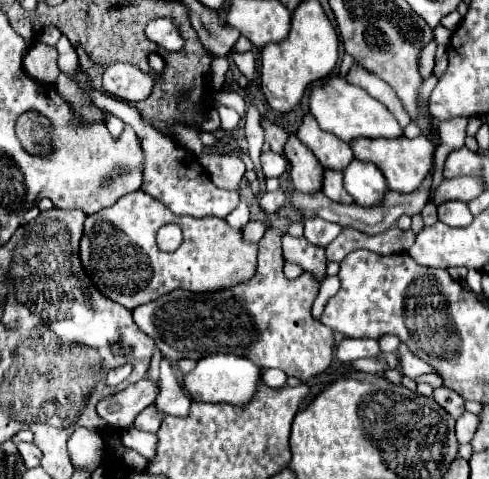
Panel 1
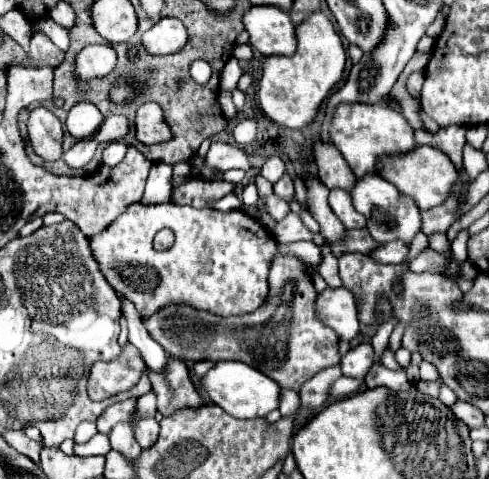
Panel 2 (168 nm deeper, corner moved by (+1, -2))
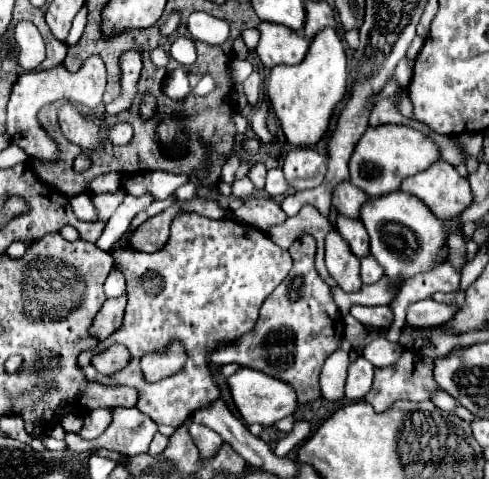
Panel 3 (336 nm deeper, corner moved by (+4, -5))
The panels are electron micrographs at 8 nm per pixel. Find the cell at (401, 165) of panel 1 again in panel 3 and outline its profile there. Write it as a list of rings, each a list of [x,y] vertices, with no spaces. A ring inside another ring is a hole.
[[[443,160],[403,180],[401,190],[423,200],[443,220],[459,216],[473,202],[469,180],[459,176],[455,166]]]

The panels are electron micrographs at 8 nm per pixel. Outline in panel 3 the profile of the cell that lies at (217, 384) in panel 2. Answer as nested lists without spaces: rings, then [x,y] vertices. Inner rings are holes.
[[[241,368],[239,372],[235,372],[229,378],[229,388],[235,400],[235,406],[239,410],[239,414],[243,416],[243,420],[247,424],[261,424],[261,426],[273,426],[275,422],[279,422],[281,418],[291,416],[297,410],[297,394],[295,390],[279,380],[279,378],[269,378],[269,374],[261,374],[257,370],[249,370],[249,368]]]

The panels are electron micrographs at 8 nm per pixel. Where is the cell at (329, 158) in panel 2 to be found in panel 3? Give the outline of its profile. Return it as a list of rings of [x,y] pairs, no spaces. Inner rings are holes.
[[[341,182],[333,192],[333,206],[347,218],[359,218],[359,210],[367,202],[367,198],[369,196],[363,190],[357,190],[357,186],[353,186],[351,182]]]

